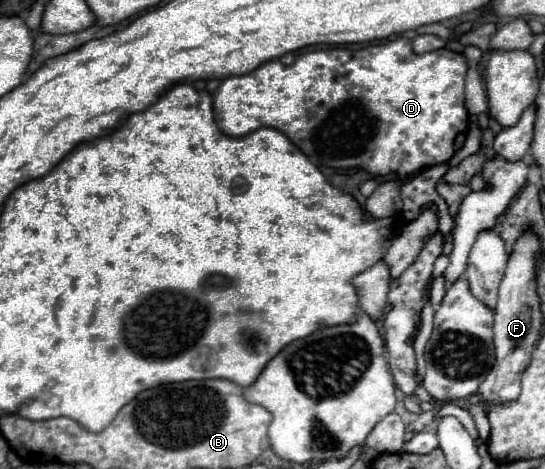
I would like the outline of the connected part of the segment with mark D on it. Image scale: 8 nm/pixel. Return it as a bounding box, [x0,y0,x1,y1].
[214,37,468,181]

